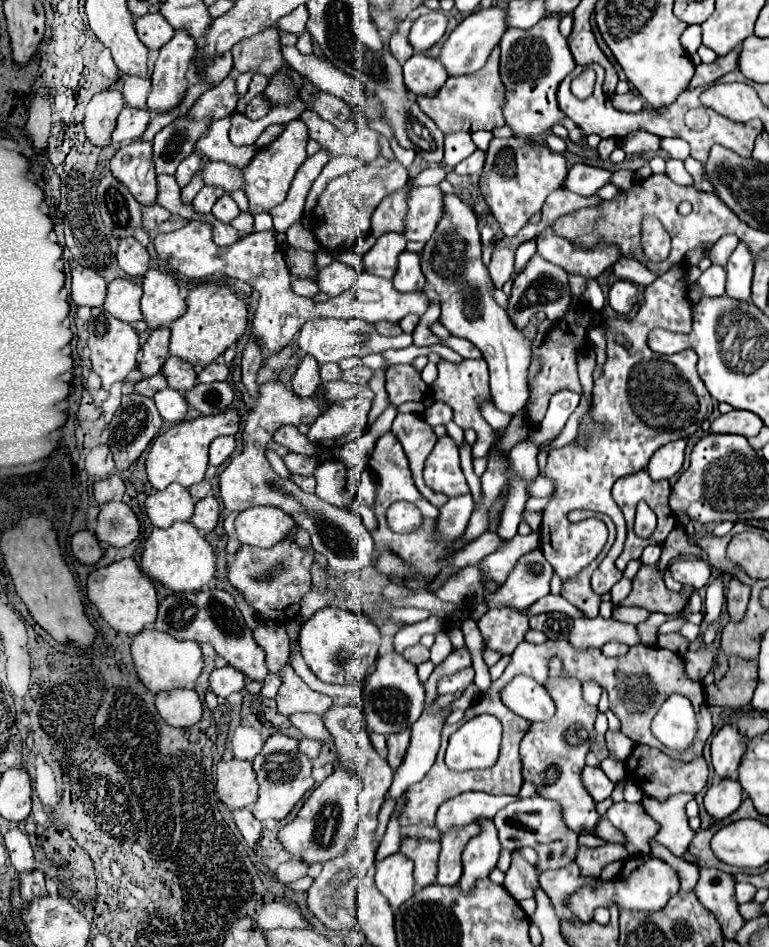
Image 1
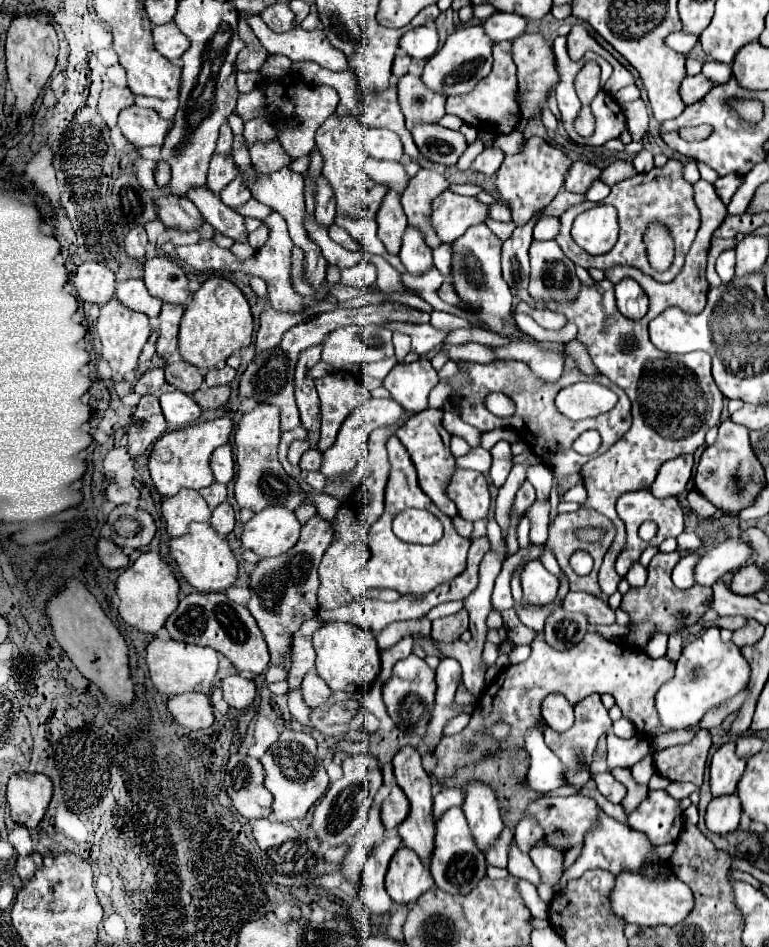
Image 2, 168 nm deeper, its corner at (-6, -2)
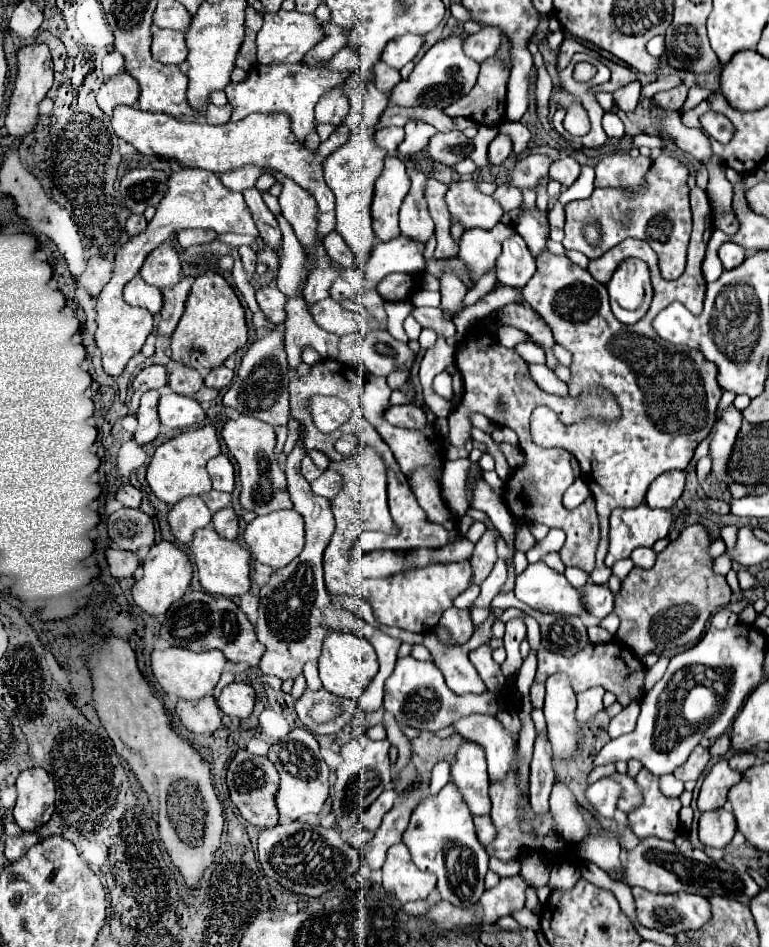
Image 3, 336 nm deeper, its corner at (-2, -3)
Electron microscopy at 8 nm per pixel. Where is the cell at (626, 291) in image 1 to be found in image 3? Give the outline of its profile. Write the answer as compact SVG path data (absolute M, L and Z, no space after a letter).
M625 259L607 283L613 315L623 325L637 323L649 309L653 299L651 273L645 261Z

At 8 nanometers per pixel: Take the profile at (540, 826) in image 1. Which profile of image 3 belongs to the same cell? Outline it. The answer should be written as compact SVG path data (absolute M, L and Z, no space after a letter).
M601 777L587 789L587 799L591 801L595 813L603 817L613 817L619 797L621 797L621 785L617 785L611 777Z

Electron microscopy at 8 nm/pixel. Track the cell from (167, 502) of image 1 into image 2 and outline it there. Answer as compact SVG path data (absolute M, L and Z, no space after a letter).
M181 488L175 496L163 498L161 512L171 536L187 534L189 522L209 522L211 518L211 510L203 496L189 488Z

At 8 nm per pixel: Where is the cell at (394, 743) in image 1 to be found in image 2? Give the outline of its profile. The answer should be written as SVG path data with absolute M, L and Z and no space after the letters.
M403 746L393 756L393 770L397 784L403 788L403 792L409 796L411 812L409 818L397 826L397 834L403 840L403 846L417 852L421 862L429 868L429 858L433 854L433 834L435 834L435 820L433 820L433 796L431 796L431 782L427 772L421 766L421 752L415 746Z

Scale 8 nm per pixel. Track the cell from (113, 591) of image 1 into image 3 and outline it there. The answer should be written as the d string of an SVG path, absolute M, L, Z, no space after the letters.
M159 541L149 549L147 557L143 559L143 571L143 579L133 587L133 599L149 615L163 615L171 607L171 603L179 601L185 595L193 579L193 565L189 557L169 541Z

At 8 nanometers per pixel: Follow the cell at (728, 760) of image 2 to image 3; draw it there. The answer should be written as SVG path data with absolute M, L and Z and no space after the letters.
M725 759L713 765L709 775L703 781L701 793L697 797L697 807L699 811L713 811L725 805L727 801L727 791L741 781L741 775L733 771Z

